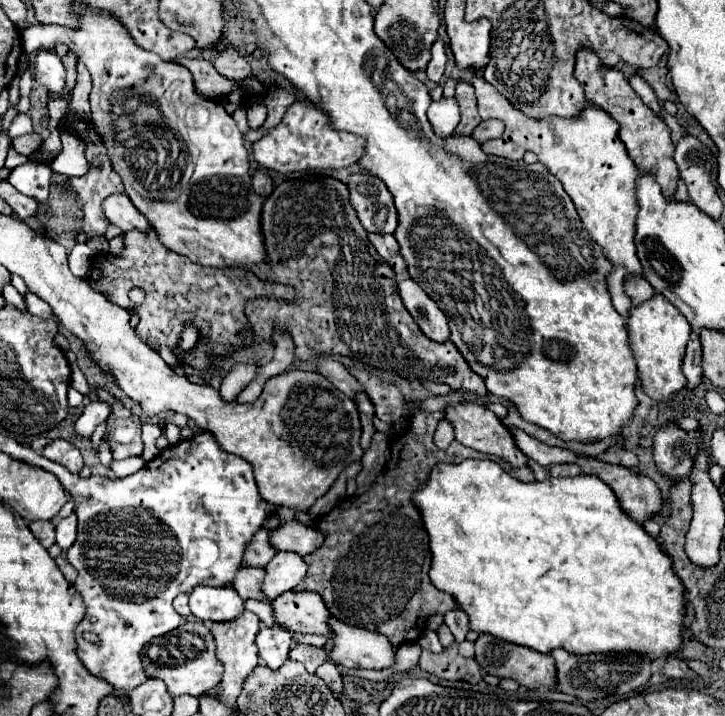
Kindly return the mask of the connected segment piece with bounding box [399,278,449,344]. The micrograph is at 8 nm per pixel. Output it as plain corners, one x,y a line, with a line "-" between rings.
405,278
399,282
399,294
405,308
417,322
419,330
429,340
439,344
449,340
449,326
447,326
445,314
437,308
437,304
433,304
433,300
429,300
429,296
425,296
419,284
413,284
413,280

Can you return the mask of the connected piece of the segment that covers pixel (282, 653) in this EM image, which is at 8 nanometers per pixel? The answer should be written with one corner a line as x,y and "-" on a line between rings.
261,626
255,644
259,648
259,658
271,668
277,670
281,664
285,664
291,648
291,634
283,628
267,628

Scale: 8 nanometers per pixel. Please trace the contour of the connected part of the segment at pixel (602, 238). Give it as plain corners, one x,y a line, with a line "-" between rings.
475,74
473,88
477,96
479,116
483,120
497,118
505,124
503,136
481,144
485,154
503,156
507,160
521,160
525,152
535,152
537,160
563,184
571,196
577,214
581,216
583,228
603,248
605,258
613,266
625,268
625,280
631,276
643,276
635,252
635,216
637,216
637,194
635,180
639,176
637,166
629,160
625,146
617,140
617,124
605,116
599,108
585,108
581,116
573,120
547,116
545,120
529,120
521,116
505,96
501,96
491,84
485,84
481,74

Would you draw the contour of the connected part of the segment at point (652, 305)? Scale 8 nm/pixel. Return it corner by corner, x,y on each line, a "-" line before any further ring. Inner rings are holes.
653,294
651,300
641,304
639,308
633,308
631,316
627,318
627,332
631,352
635,356
639,378
643,384
643,392
657,402
669,404
673,396
679,394
687,384
681,364
685,358
685,346
691,332
689,322
677,312
673,304
669,304
669,300
665,300
661,294

